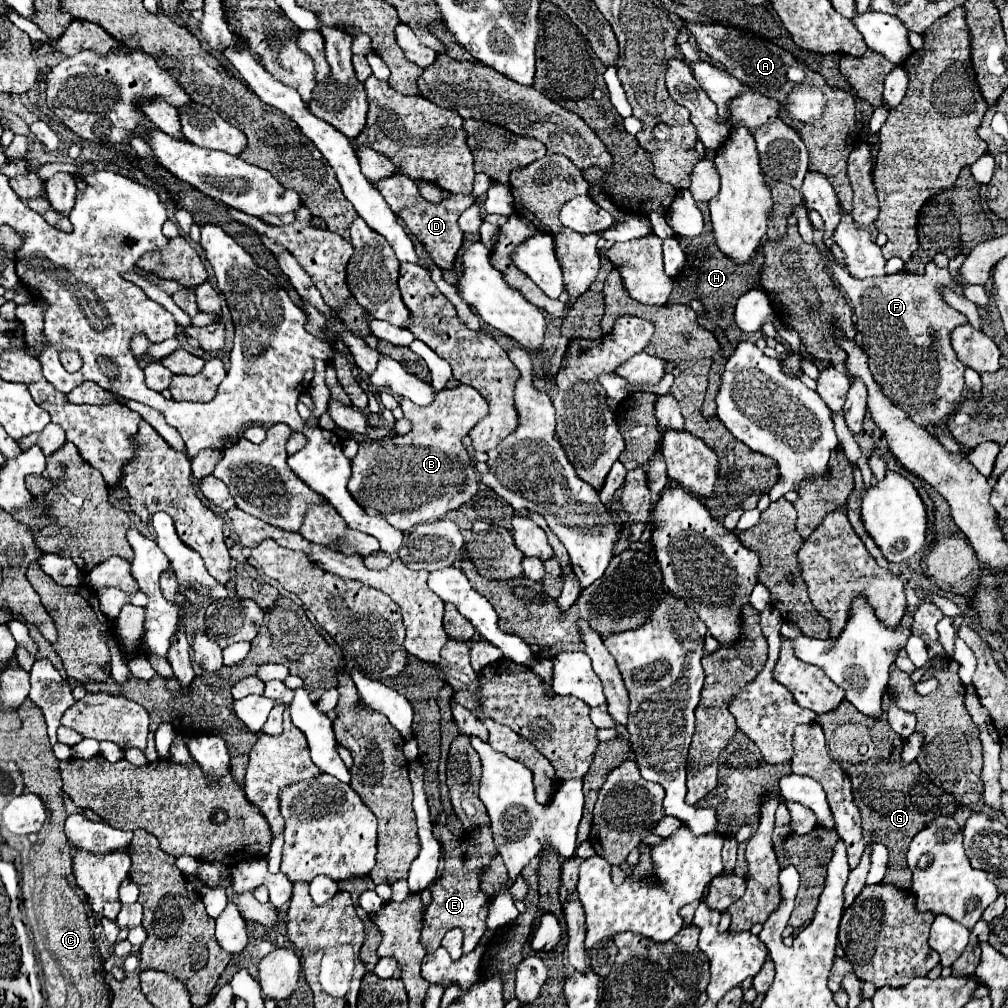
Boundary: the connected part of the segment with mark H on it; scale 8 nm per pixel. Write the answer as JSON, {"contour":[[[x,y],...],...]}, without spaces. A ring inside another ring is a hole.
{"contour":[[[704,214],[704,232],[702,236],[698,238],[678,238],[682,250],[686,252],[686,266],[682,268],[680,276],[688,278],[692,282],[692,288],[690,290],[682,290],[678,288],[678,284],[674,284],[674,290],[670,294],[670,300],[668,304],[690,304],[694,298],[700,298],[704,302],[704,306],[708,308],[708,318],[700,318],[698,322],[708,328],[708,330],[714,330],[716,326],[722,326],[724,328],[724,334],[728,336],[728,340],[736,346],[740,340],[746,340],[746,342],[758,342],[758,338],[762,338],[762,332],[740,332],[736,328],[736,320],[734,320],[734,306],[736,306],[736,300],[748,292],[752,286],[748,284],[748,278],[750,276],[760,276],[762,272],[762,262],[764,262],[764,254],[762,254],[762,246],[756,250],[756,256],[752,256],[752,260],[748,264],[732,264],[728,258],[724,258],[724,254],[720,252],[720,248],[716,248],[716,242],[714,242],[714,236],[712,236],[712,224],[710,224],[710,216]],[[714,306],[722,306],[722,314],[716,316],[716,310]]]}

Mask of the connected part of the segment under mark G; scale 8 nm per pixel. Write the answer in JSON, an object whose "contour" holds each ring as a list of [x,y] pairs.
{"contour":[[[842,700],[836,710],[816,716],[816,722],[822,726],[826,738],[832,738],[836,728],[840,728],[844,724],[856,724],[860,728],[864,726],[874,742],[872,758],[884,756],[884,754],[888,756],[888,776],[850,776],[850,778],[852,778],[856,806],[862,812],[866,840],[870,840],[870,836],[874,836],[876,842],[882,842],[890,850],[890,862],[888,862],[888,870],[886,870],[886,876],[882,882],[896,884],[900,888],[910,890],[912,872],[906,864],[906,852],[908,852],[912,838],[922,828],[928,826],[928,820],[934,820],[936,816],[954,816],[954,812],[958,810],[958,804],[954,802],[954,798],[948,792],[944,792],[942,788],[936,788],[936,784],[932,784],[928,780],[928,776],[920,770],[920,766],[916,762],[910,762],[906,766],[900,764],[904,740],[900,734],[896,734],[890,728],[890,724],[886,720],[886,710],[882,712],[880,718],[866,718],[864,714],[856,712],[856,708],[852,708],[850,702]]]}

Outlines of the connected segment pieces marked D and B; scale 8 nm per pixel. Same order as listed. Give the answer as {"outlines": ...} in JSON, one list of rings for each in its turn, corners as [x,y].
{"outlines":[[[[394,174],[390,178],[384,178],[374,184],[384,200],[390,204],[390,208],[400,216],[406,224],[406,228],[424,244],[424,248],[430,252],[432,260],[436,262],[438,268],[452,268],[454,256],[458,248],[462,246],[462,230],[458,228],[458,216],[474,204],[474,196],[464,196],[464,194],[455,194],[445,199],[445,206],[438,206],[426,198],[422,198],[418,184],[414,180],[408,180],[404,174]]],[[[466,384],[436,390],[428,406],[416,406],[408,398],[402,398],[400,406],[404,418],[412,422],[412,430],[392,440],[362,442],[358,456],[352,460],[348,490],[370,516],[384,518],[396,530],[410,532],[418,524],[442,518],[450,510],[460,508],[478,494],[480,472],[462,438],[490,410],[484,396]]]]}

